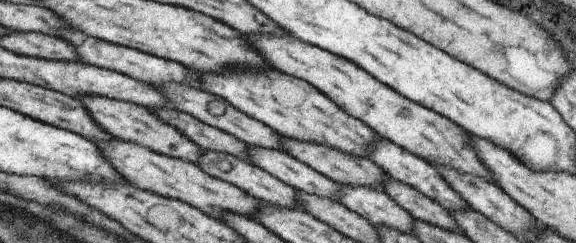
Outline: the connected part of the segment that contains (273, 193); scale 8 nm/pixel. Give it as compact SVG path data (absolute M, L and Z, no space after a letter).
M205 148L200 149L201 154L199 154L199 159L195 162L195 165L208 176L223 180L223 182L243 190L257 201L275 204L277 208L299 208L297 194L291 186L280 182L277 178L270 176L267 172L251 165L249 162L239 160L237 156L231 156L231 154L225 152L213 152L213 150L205 150Z

